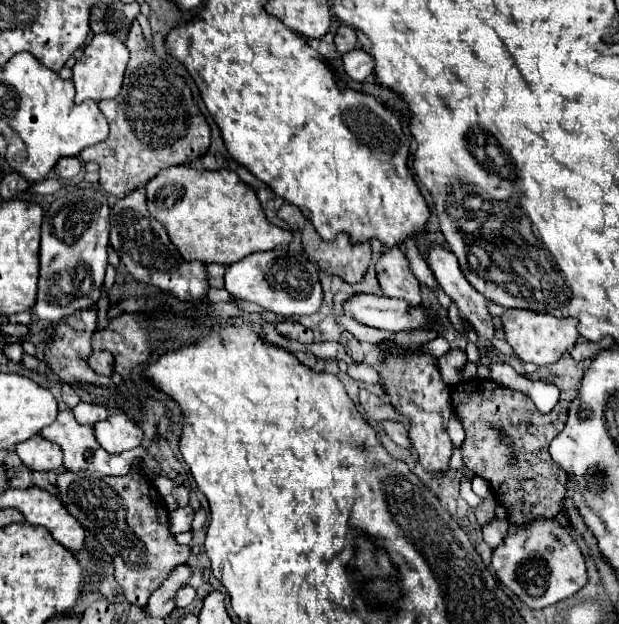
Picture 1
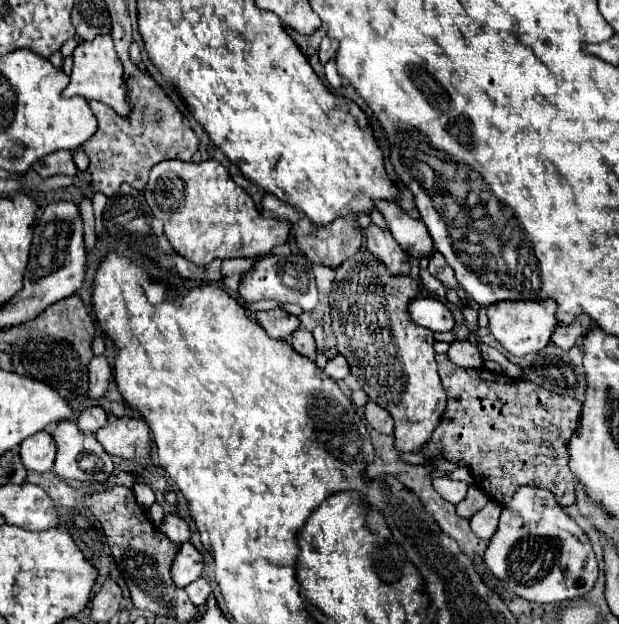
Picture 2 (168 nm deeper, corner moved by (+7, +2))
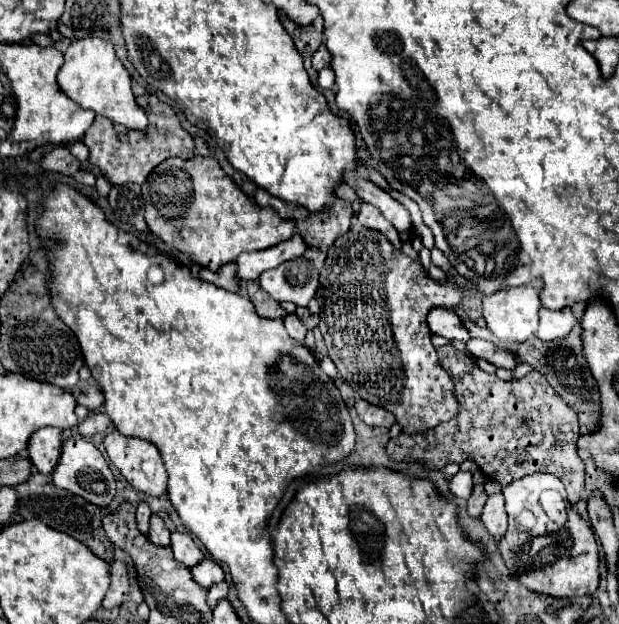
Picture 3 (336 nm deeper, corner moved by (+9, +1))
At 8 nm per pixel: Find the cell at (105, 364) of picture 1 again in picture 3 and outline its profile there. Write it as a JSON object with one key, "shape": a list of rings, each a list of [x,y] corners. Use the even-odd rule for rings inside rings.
{"shape":[[[87,385],[87,387],[83,387],[81,395],[77,397],[77,403],[85,405],[89,411],[95,413],[103,405],[103,391],[97,385]]]}

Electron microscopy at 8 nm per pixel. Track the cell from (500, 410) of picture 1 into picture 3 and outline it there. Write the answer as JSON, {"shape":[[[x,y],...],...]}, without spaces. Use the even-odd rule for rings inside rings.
{"shape":[[[443,345],[437,349],[439,363],[443,369],[449,373],[449,377],[455,383],[455,397],[459,397],[461,409],[459,413],[447,421],[437,425],[435,429],[421,433],[421,435],[403,435],[391,439],[387,443],[387,455],[395,463],[421,463],[427,469],[441,469],[447,463],[457,463],[461,465],[463,461],[475,461],[481,469],[481,473],[497,481],[499,485],[509,485],[515,479],[521,479],[531,473],[551,473],[559,477],[569,493],[569,503],[575,505],[577,501],[583,499],[585,493],[585,483],[583,483],[583,473],[585,473],[585,463],[577,455],[577,437],[579,437],[579,423],[577,423],[577,413],[547,385],[545,377],[539,371],[527,373],[523,379],[513,379],[513,381],[501,381],[497,375],[489,375],[477,367],[477,363],[463,351]]]}

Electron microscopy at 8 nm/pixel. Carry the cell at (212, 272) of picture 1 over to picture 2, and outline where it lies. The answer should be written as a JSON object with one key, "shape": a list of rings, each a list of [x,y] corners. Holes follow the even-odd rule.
{"shape":[[[255,256],[255,258],[227,258],[223,260],[221,264],[221,274],[225,278],[225,286],[231,290],[231,292],[237,292],[239,290],[239,284],[241,284],[241,276],[245,272],[249,272],[249,268],[253,268],[253,264],[259,260],[261,256]]]}

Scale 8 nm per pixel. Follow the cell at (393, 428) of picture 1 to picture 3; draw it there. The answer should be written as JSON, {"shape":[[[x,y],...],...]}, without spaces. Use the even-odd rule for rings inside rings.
{"shape":[[[357,399],[355,403],[355,409],[357,409],[357,415],[363,423],[371,425],[371,427],[385,427],[389,429],[393,423],[395,423],[395,415],[385,411],[383,407],[375,407],[363,399]]]}

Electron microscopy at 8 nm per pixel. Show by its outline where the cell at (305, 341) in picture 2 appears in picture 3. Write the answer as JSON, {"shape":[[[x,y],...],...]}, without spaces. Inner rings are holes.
{"shape":[[[287,315],[287,317],[283,319],[283,323],[285,323],[285,329],[287,329],[287,333],[291,335],[291,339],[295,339],[295,341],[299,341],[299,343],[305,341],[307,327],[305,327],[295,315]]]}

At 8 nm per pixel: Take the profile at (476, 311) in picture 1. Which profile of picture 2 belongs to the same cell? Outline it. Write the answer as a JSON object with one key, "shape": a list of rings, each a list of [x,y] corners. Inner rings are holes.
{"shape":[[[375,200],[375,208],[385,216],[389,230],[401,248],[405,248],[415,258],[431,256],[433,240],[421,220],[411,218],[405,210],[389,200]]]}

